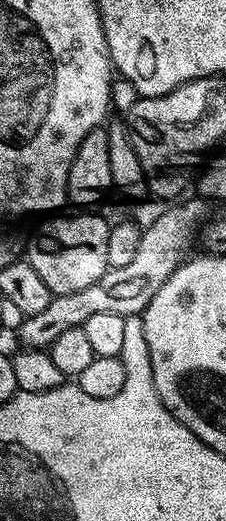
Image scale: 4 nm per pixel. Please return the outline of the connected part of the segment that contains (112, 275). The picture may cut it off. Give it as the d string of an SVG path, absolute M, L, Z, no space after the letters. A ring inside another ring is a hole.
M196 198L173 210L162 211L149 226L145 225L140 232L142 241L138 243L138 256L134 256L130 264L108 269L97 282L78 292L53 296L50 305L38 312L38 316L25 318L18 331L18 337L24 341L21 343L29 350L47 350L50 344L54 344L54 340L58 340L58 336L62 336L62 332L75 326L83 326L86 320L90 320L90 316L95 316L98 312L114 312L123 318L129 318L132 314L143 315L150 300L154 300L158 288L162 288L162 284L170 280L180 263L189 257L188 249L192 242L194 246L201 226L209 217L209 203Z

